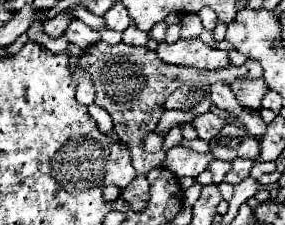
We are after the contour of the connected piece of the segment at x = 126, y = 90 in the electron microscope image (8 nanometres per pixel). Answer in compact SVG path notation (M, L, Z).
M95 42L83 50L77 58L77 68L85 70L95 86L95 104L105 108L113 118L113 130L121 142L127 142L133 158L133 166L137 174L147 174L151 168L161 166L163 152L149 154L143 150L143 140L157 128L161 114L165 112L165 100L185 82L227 82L231 84L235 78L259 78L261 66L255 60L247 60L243 66L227 66L217 70L193 70L185 66L171 66L157 58L155 52L145 46L127 46L127 44L107 44Z

